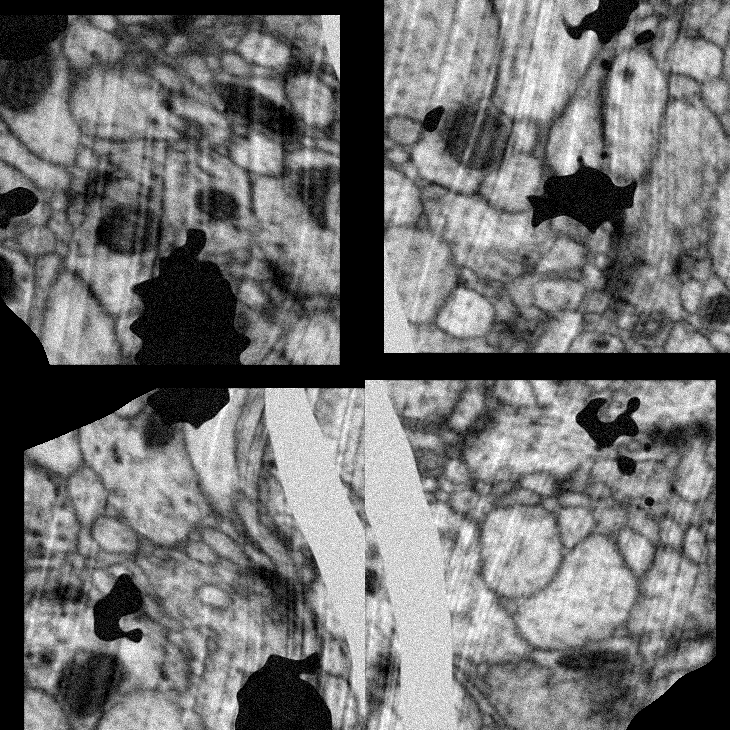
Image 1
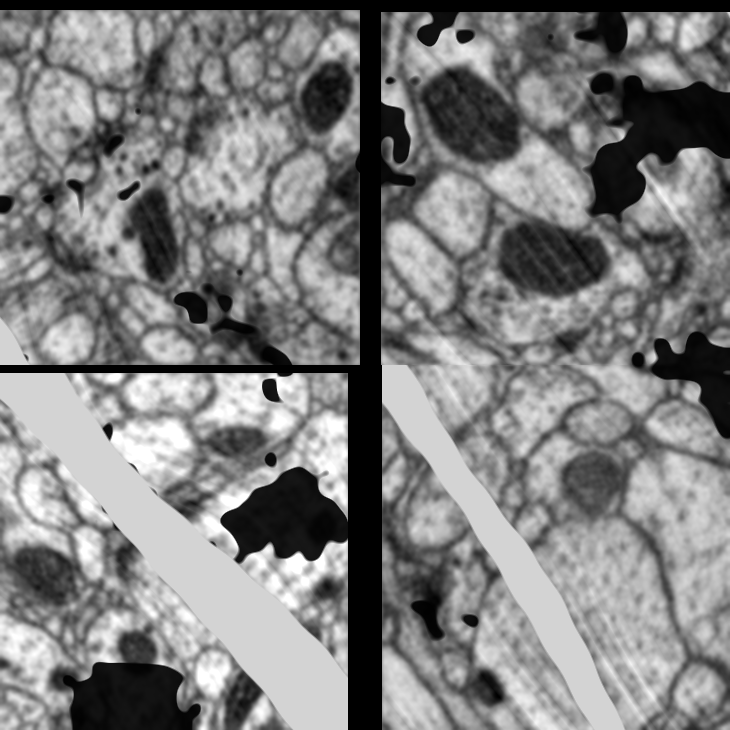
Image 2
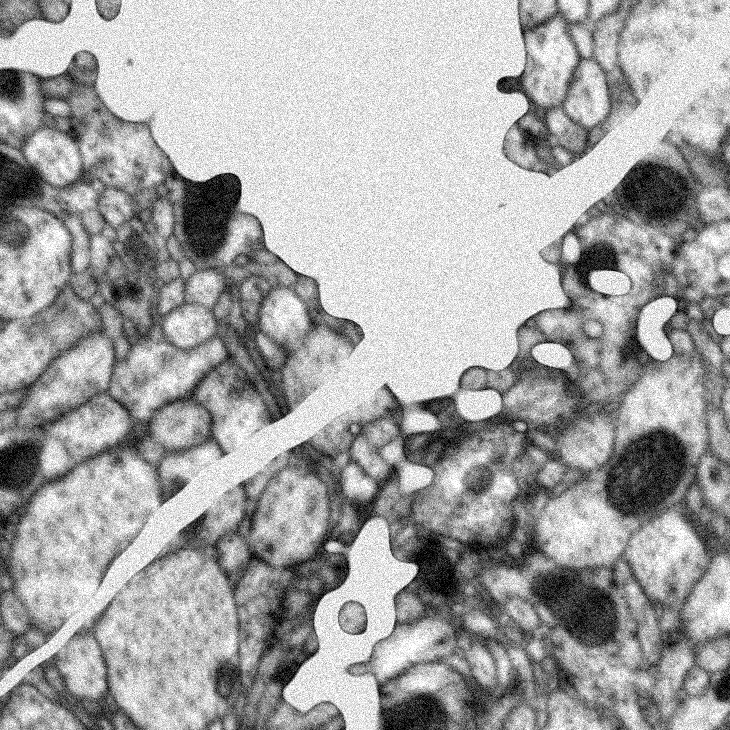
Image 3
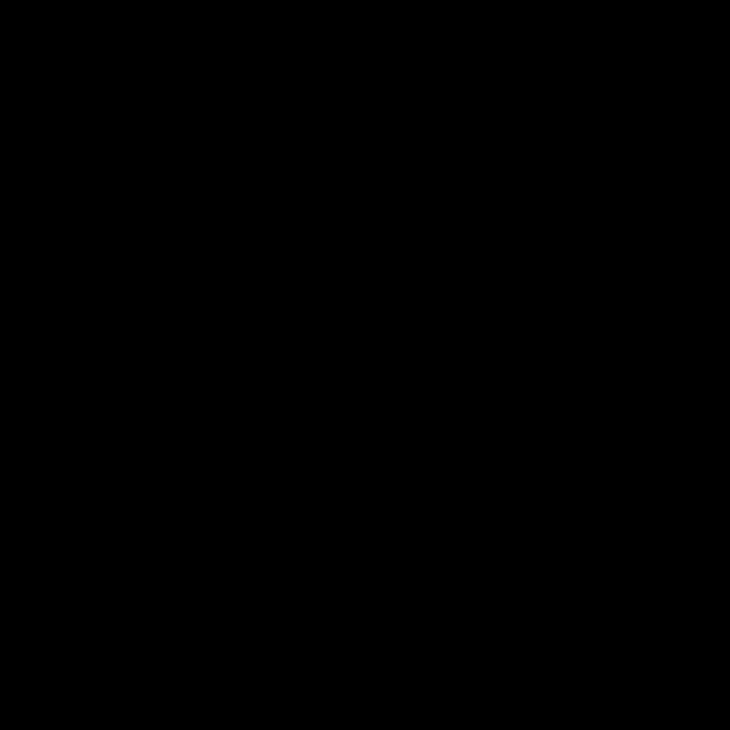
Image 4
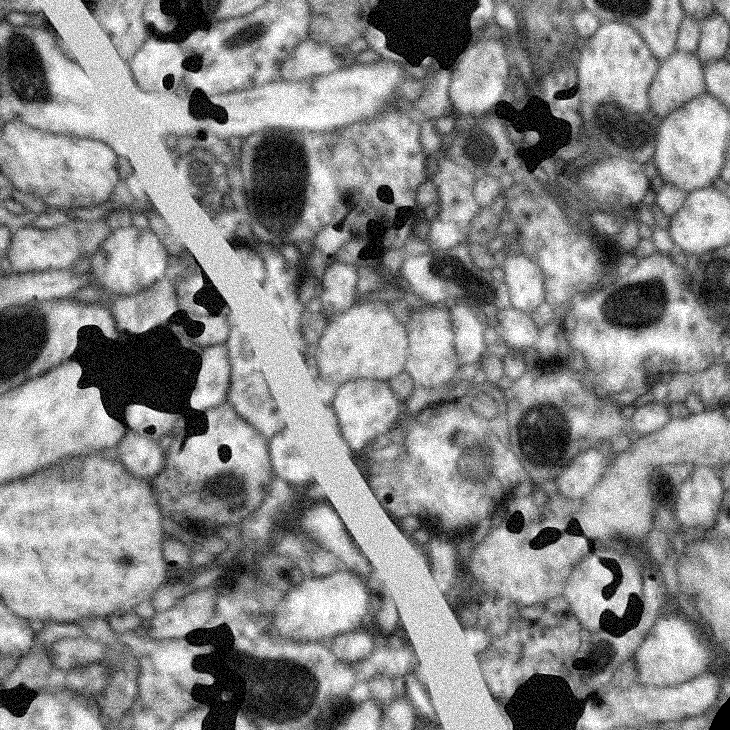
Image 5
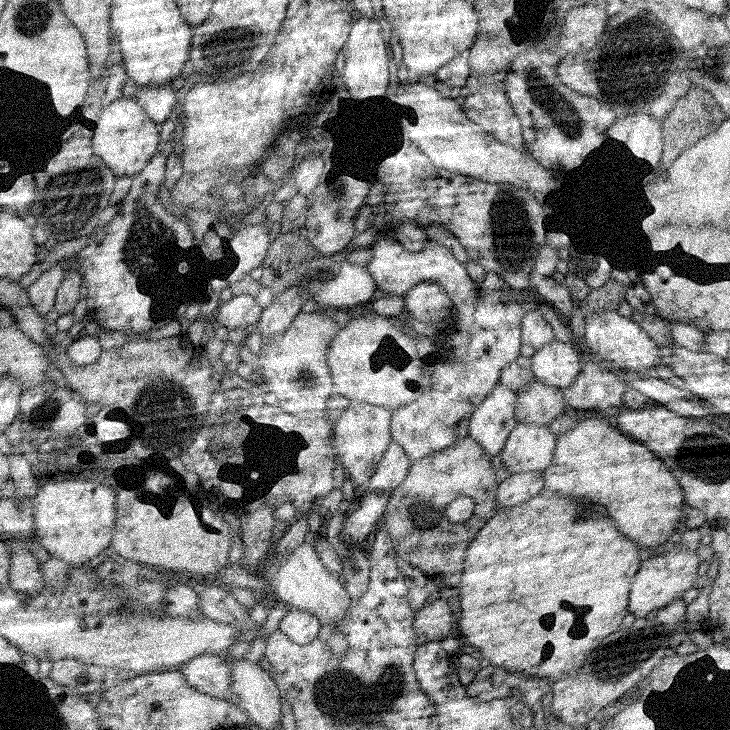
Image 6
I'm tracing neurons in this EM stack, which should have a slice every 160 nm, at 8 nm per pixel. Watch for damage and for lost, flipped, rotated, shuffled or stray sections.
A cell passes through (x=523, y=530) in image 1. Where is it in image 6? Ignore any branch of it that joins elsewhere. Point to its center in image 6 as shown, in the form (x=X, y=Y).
(x=366, y=68)

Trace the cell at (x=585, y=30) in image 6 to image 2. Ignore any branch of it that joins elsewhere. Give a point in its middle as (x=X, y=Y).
(x=245, y=65)

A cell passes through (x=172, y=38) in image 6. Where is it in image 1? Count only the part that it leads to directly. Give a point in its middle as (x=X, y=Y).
(x=323, y=350)

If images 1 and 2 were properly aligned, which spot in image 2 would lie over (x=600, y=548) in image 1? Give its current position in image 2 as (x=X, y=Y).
(x=120, y=75)

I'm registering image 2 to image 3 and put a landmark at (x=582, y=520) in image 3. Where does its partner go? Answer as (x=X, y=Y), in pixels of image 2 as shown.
(x=543, y=175)

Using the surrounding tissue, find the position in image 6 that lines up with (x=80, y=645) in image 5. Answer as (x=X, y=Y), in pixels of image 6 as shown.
(x=503, y=710)

